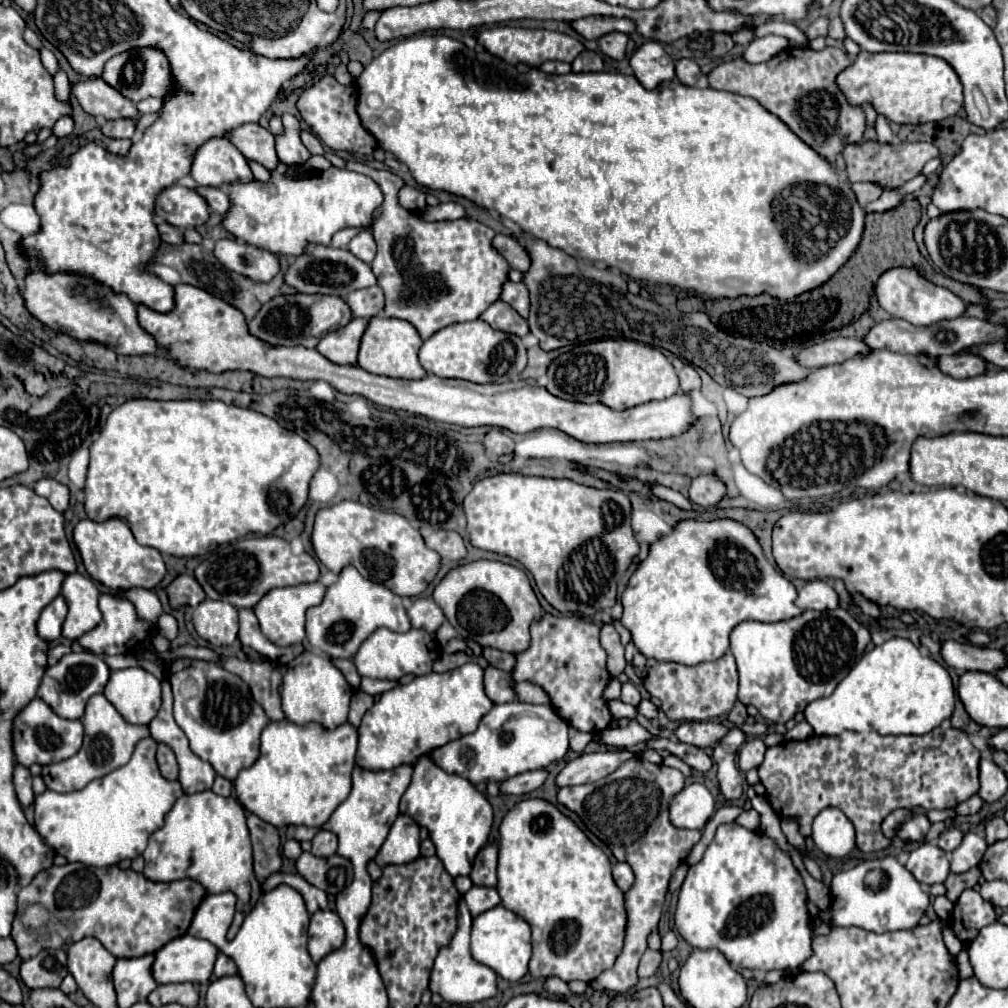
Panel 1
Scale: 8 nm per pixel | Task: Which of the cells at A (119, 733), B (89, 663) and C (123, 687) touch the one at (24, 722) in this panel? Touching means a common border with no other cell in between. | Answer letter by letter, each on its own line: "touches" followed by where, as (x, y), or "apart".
A: touches (76, 752)
B: touches (54, 711)
C: apart

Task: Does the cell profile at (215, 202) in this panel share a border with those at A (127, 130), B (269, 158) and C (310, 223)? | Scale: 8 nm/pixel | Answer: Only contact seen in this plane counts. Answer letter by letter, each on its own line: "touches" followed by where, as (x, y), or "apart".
A: apart
B: apart
C: touches (231, 202)

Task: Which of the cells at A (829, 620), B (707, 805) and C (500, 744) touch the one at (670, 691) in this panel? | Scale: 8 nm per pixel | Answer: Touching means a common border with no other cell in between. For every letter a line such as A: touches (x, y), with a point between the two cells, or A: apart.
A: touches (736, 671)
B: apart
C: apart

